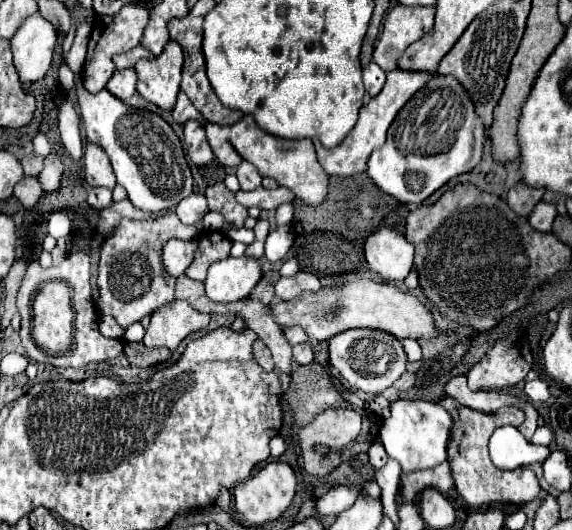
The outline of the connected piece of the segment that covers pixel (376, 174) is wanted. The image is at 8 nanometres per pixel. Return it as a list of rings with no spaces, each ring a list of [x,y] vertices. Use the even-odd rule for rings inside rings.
[[[435,75],[399,111],[387,131],[387,143],[369,157],[367,175],[383,193],[419,205],[449,179],[471,171],[481,161],[485,137],[483,121],[475,115],[463,87],[451,77]]]

